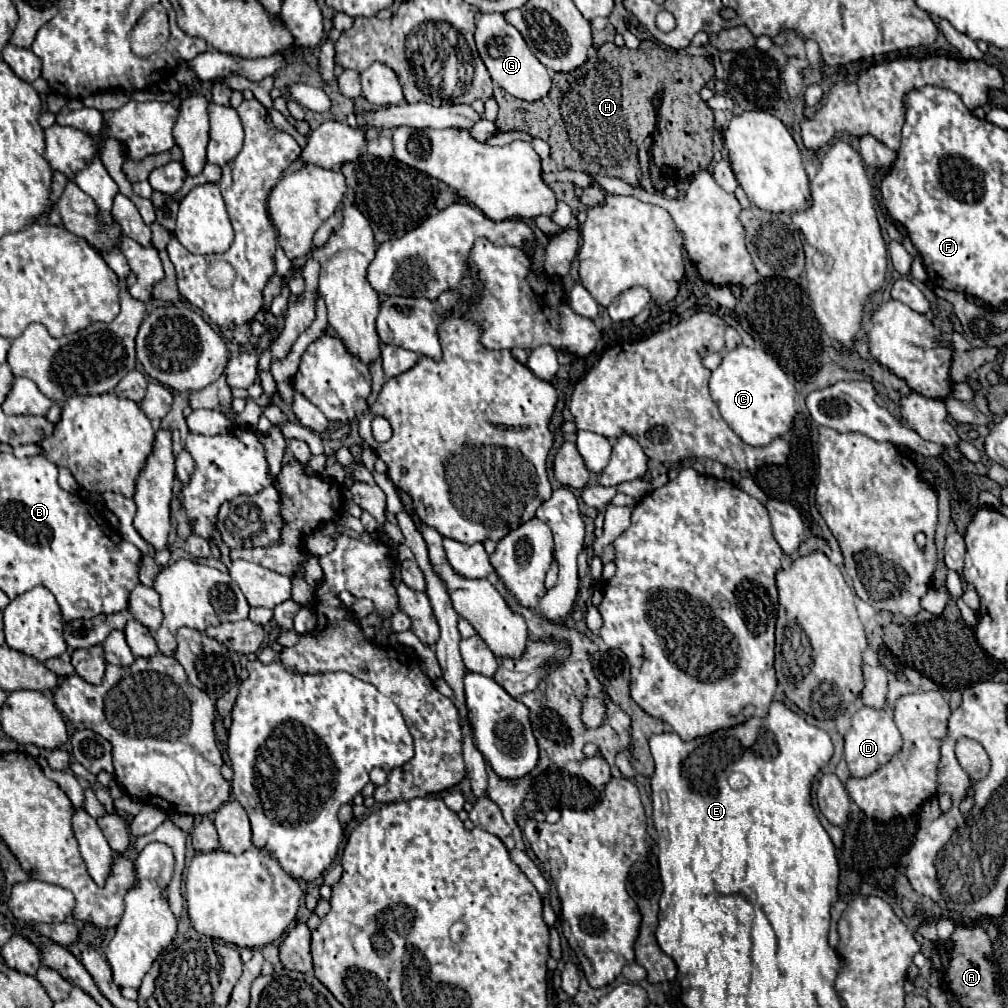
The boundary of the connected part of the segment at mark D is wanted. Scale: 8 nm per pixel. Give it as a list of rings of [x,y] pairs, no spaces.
[[[863,706],[859,712],[853,714],[851,728],[845,738],[845,762],[855,778],[865,778],[885,766],[897,752],[901,750],[901,734],[893,722],[893,718],[885,710],[875,710]]]

